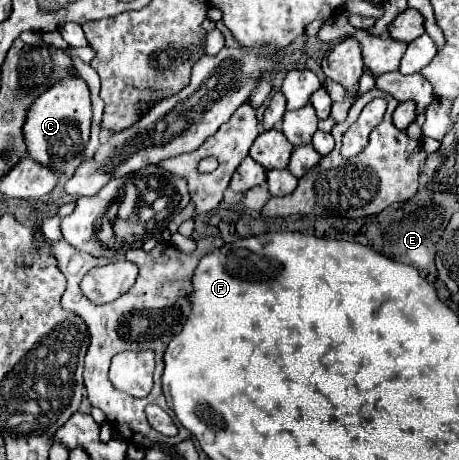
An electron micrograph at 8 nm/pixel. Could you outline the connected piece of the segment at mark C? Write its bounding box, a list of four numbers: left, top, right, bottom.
[25,75,91,177]

